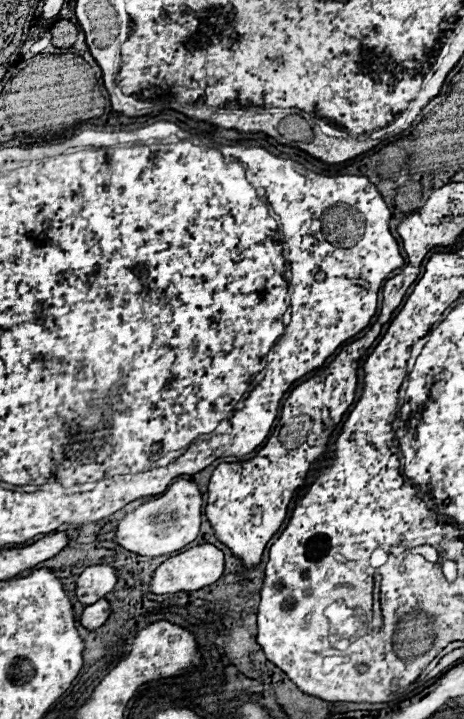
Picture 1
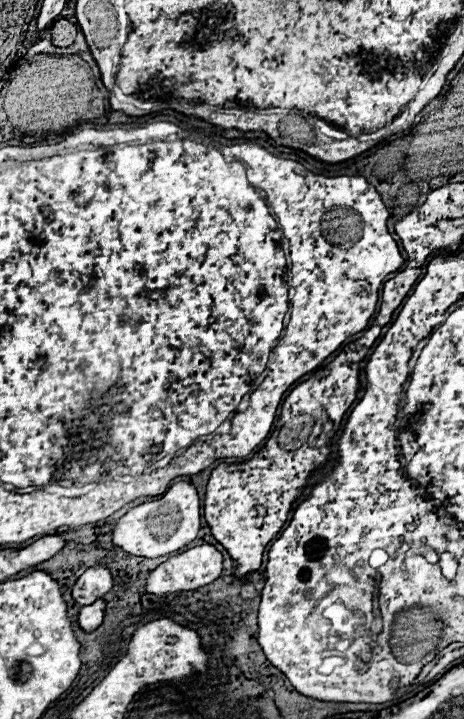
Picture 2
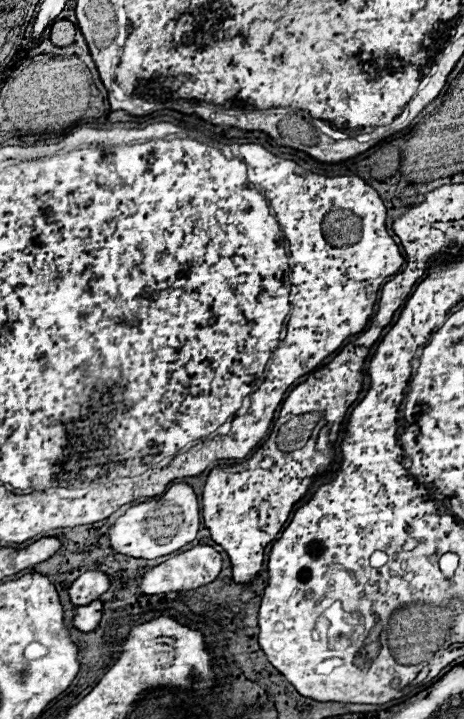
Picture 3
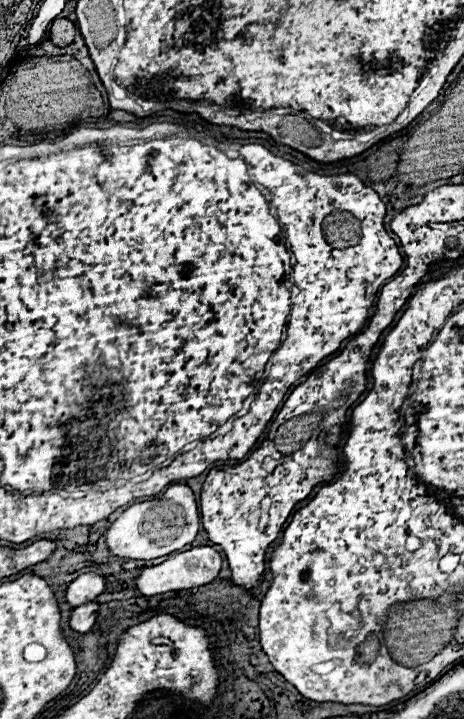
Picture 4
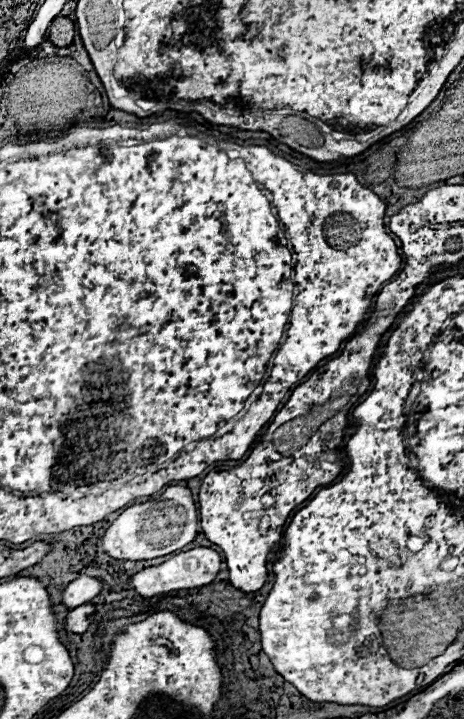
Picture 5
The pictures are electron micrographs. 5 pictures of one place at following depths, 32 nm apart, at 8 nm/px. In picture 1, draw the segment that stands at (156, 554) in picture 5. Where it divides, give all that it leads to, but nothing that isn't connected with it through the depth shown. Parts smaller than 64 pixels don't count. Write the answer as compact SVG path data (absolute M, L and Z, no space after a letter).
M178 480L170 484L166 494L162 494L158 500L146 502L136 510L128 512L118 522L114 542L128 552L154 558L180 550L182 546L196 540L200 532L200 522L202 522L202 496L198 486L188 480Z

